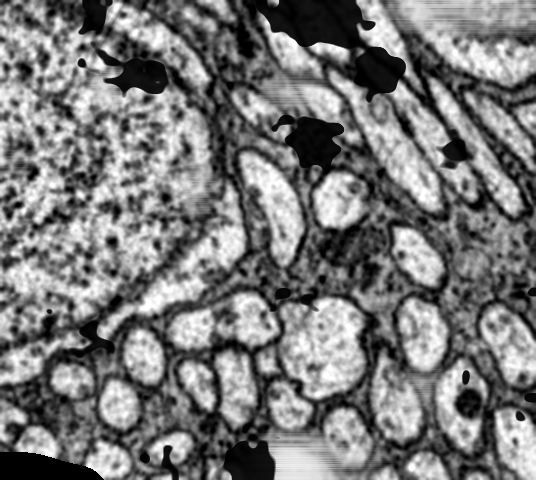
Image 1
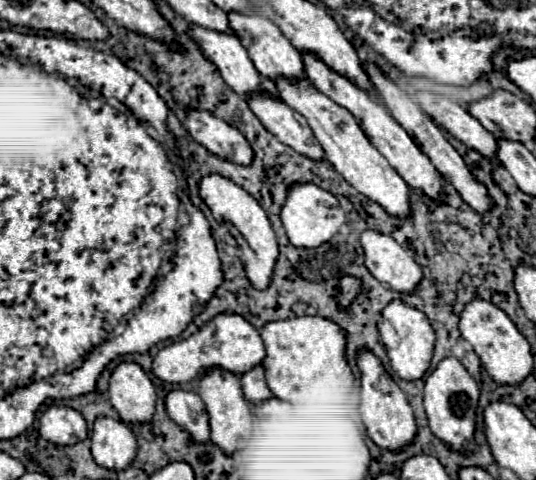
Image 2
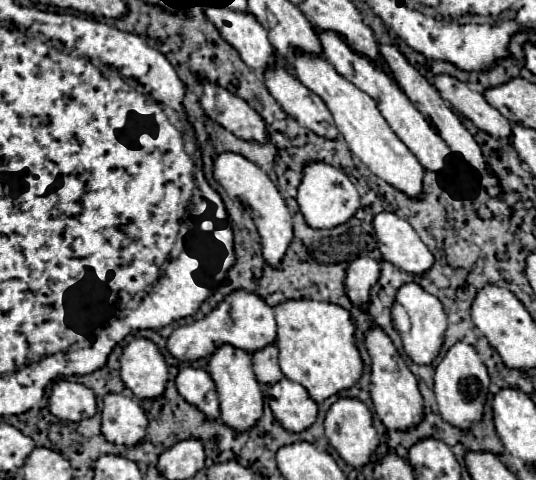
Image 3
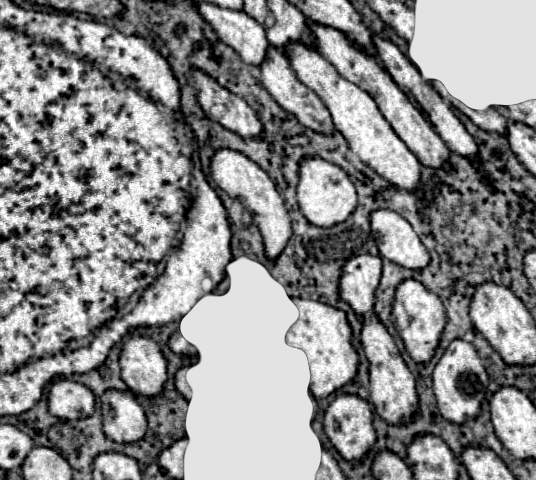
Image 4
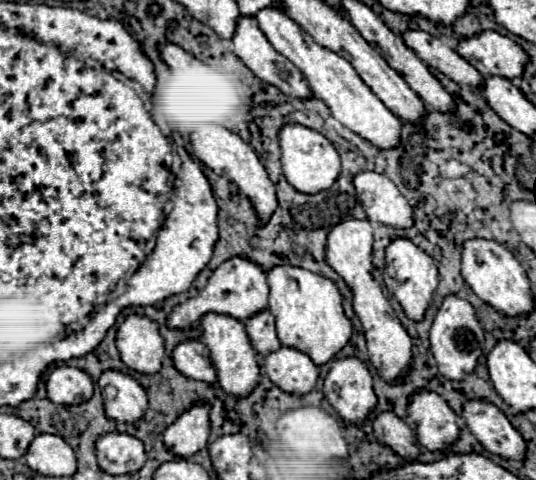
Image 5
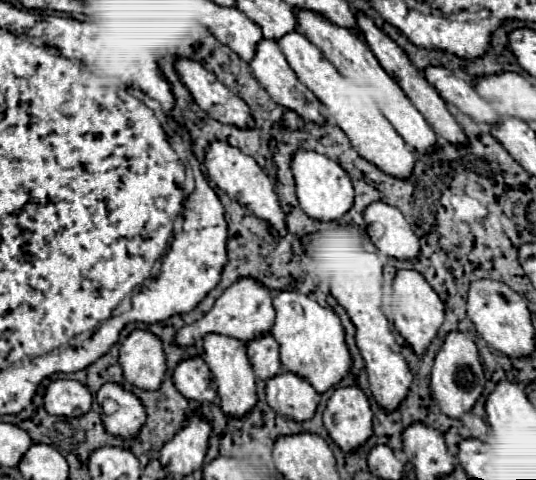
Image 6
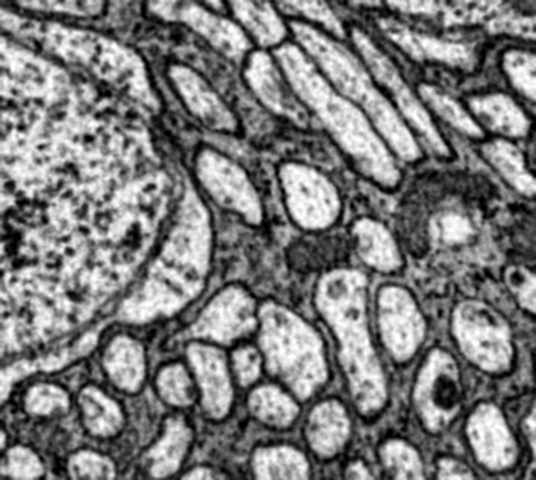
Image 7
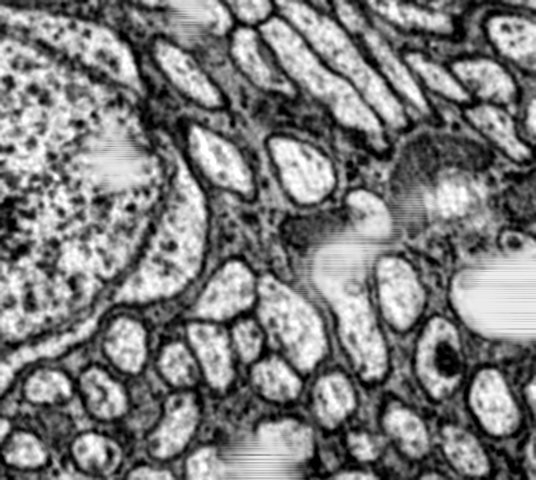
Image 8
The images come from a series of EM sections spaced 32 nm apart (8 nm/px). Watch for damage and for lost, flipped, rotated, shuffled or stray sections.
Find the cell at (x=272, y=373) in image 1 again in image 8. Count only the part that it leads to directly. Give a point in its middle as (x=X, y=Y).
(x=248, y=338)

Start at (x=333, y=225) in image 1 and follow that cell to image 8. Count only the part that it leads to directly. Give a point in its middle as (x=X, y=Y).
(x=306, y=173)

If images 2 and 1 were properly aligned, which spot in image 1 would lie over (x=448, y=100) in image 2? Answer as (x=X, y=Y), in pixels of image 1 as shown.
(x=489, y=97)

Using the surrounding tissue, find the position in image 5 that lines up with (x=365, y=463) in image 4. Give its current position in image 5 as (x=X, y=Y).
(x=369, y=429)

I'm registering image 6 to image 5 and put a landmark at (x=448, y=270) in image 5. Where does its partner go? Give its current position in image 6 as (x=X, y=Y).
(x=455, y=310)

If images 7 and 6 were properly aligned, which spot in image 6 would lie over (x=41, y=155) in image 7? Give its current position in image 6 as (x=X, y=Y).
(x=50, y=153)

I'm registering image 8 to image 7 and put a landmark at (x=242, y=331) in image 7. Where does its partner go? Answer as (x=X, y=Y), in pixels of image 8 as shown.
(x=243, y=310)

